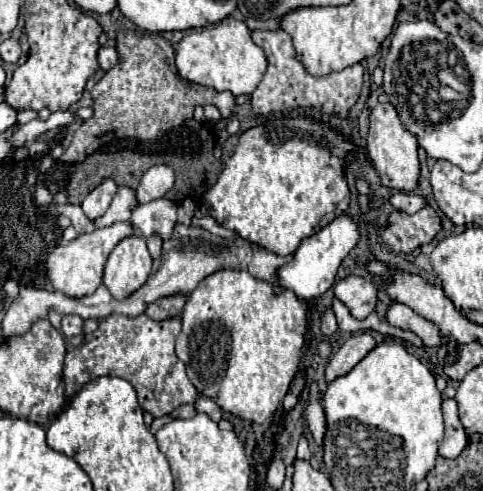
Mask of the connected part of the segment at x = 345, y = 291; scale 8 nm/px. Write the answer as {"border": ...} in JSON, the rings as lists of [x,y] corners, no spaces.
{"border":[[[348,275],[340,279],[334,285],[334,295],[350,309],[354,319],[366,319],[378,303],[376,285],[358,275]]]}

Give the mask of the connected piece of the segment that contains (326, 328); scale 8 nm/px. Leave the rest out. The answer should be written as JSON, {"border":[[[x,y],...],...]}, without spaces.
{"border":[[[326,311],[324,319],[322,319],[322,333],[324,333],[326,337],[332,337],[336,331],[338,331],[336,317],[334,317],[334,313],[332,313],[332,311]]]}

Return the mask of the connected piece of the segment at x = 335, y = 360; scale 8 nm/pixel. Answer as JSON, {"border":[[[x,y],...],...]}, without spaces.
{"border":[[[354,333],[330,359],[326,367],[326,379],[334,381],[336,377],[342,377],[352,371],[354,365],[358,365],[372,349],[376,347],[376,341],[368,333]]]}

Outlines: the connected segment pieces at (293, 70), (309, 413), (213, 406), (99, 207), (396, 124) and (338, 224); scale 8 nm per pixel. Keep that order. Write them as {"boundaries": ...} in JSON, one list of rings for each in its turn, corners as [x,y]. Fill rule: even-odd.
{"boundaries":[[[[252,31],[252,39],[256,45],[260,45],[268,57],[268,69],[252,93],[252,107],[260,115],[268,115],[274,111],[284,111],[292,107],[312,105],[322,109],[324,113],[338,113],[348,115],[352,105],[356,103],[360,89],[362,89],[362,65],[350,65],[342,71],[328,73],[324,77],[316,77],[306,71],[302,61],[298,61],[292,37],[286,31]]],[[[312,383],[312,387],[310,387],[310,399],[308,399],[304,417],[306,417],[306,425],[308,425],[316,445],[322,447],[324,435],[326,435],[326,415],[324,415],[324,407],[322,407],[322,399],[320,399],[320,391],[318,391],[316,383]]],[[[200,395],[200,397],[196,399],[194,407],[196,407],[196,411],[200,411],[200,413],[206,413],[206,415],[208,415],[212,421],[216,421],[216,423],[222,419],[222,409],[218,407],[216,399],[212,399],[212,397]]],[[[106,179],[82,201],[82,211],[88,215],[88,219],[92,219],[92,221],[98,219],[106,213],[114,195],[116,195],[116,183],[112,179]]],[[[388,101],[378,103],[372,109],[364,151],[366,151],[366,155],[370,155],[370,161],[376,169],[376,173],[380,175],[384,187],[410,193],[418,185],[418,175],[420,175],[420,163],[418,163],[418,153],[416,153],[418,151],[418,141],[412,133],[408,133],[402,127],[400,117],[398,117],[392,103],[388,103]]],[[[346,213],[336,217],[320,233],[314,233],[312,237],[304,239],[300,243],[300,247],[296,249],[294,259],[290,263],[286,263],[282,269],[278,269],[276,289],[278,291],[280,289],[294,289],[294,293],[304,301],[320,297],[322,293],[326,293],[334,285],[340,263],[358,245],[358,241],[360,241],[360,229],[358,229],[356,219]]]]}

